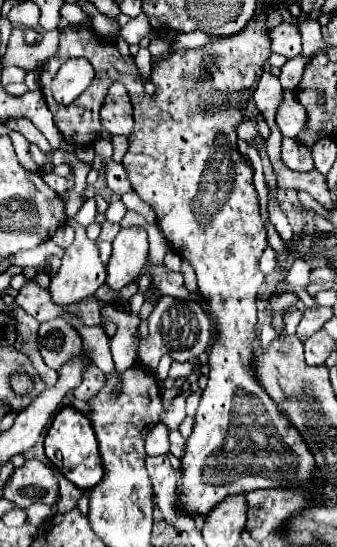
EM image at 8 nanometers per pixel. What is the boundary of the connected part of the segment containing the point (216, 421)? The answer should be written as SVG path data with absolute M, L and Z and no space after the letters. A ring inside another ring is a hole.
M258 16L236 36L212 40L212 44L198 50L176 52L160 58L152 70L152 80L156 84L154 96L144 94L142 80L134 66L134 58L122 58L118 48L102 44L102 36L96 34L92 28L84 28L82 24L60 30L60 48L56 56L46 60L40 68L40 86L48 108L54 114L54 124L62 132L64 140L78 146L92 144L96 138L110 138L110 134L100 126L98 110L112 80L120 80L126 86L130 98L134 100L134 130L130 134L130 148L122 164L128 170L128 178L132 182L134 192L156 212L158 226L162 228L168 246L180 258L192 264L198 276L198 290L208 302L208 310L216 322L218 334L208 350L208 386L202 392L194 432L188 438L186 454L182 458L184 476L178 486L178 502L188 514L208 514L230 494L244 494L260 488L302 488L302 484L310 484L310 472L314 472L316 468L314 458L306 448L306 442L290 424L290 420L282 416L278 404L270 400L270 396L258 382L254 370L254 344L258 338L256 300L264 282L264 274L258 268L258 260L268 242L258 212L258 196L252 186L252 168L238 152L234 126L242 120L246 102L252 98L254 86L262 74L262 66L270 56L270 38L266 38L268 28L264 24L266 20ZM68 58L86 58L92 64L96 76L92 84L74 102L60 104L52 96L50 82L56 74L56 68Z

